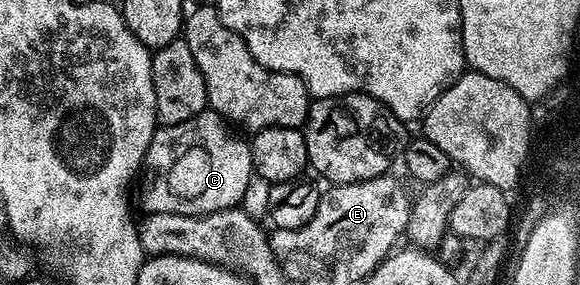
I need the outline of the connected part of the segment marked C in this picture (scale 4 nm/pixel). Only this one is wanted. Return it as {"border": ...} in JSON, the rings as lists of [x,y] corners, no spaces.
{"border":[[[206,108],[199,116],[195,116],[191,120],[187,120],[183,124],[175,124],[174,126],[161,126],[155,133],[151,144],[145,153],[145,161],[143,169],[139,174],[139,186],[141,182],[141,206],[145,214],[154,214],[155,212],[175,212],[176,214],[210,214],[211,212],[219,212],[220,210],[232,210],[240,207],[241,202],[245,198],[245,193],[249,190],[249,181],[254,181],[255,171],[253,169],[253,151],[250,143],[245,142],[241,138],[236,138],[232,134],[230,123],[226,122],[221,115]]]}

